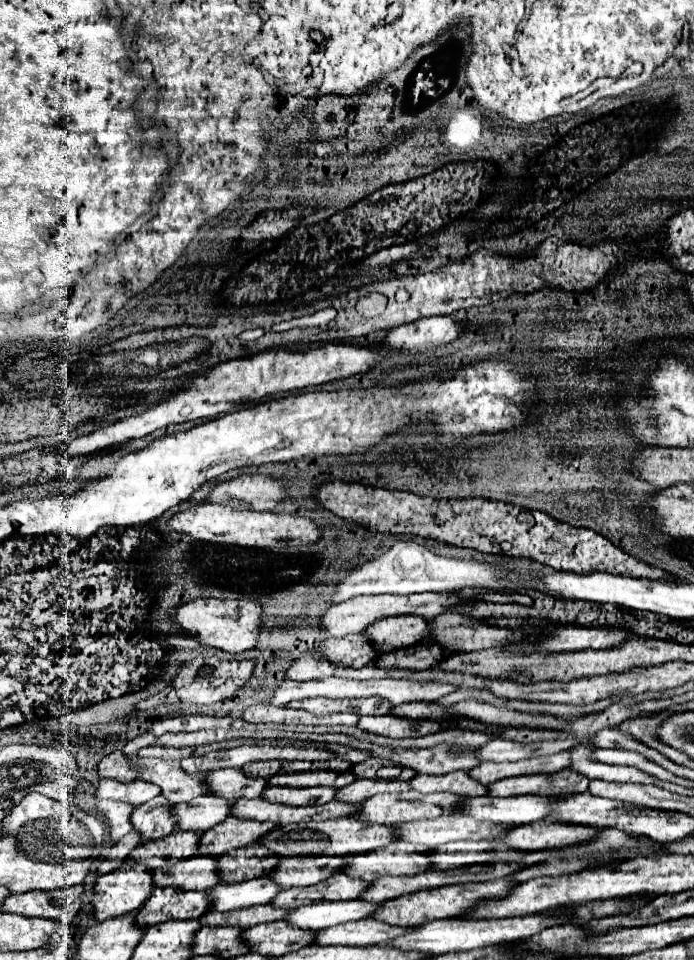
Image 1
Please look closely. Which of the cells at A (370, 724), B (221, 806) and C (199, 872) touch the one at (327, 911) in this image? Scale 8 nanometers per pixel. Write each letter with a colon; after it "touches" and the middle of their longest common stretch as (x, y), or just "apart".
A: apart
B: apart
C: apart

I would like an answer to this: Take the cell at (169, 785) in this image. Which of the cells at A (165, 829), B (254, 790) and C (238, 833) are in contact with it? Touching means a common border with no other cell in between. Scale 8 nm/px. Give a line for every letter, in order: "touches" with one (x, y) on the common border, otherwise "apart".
A: touches (167, 799)
B: touches (208, 783)
C: apart

